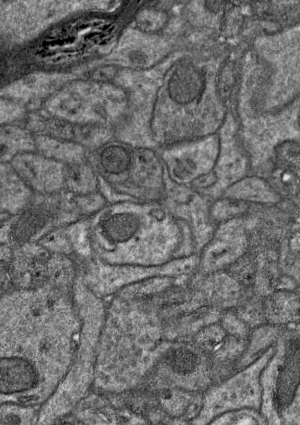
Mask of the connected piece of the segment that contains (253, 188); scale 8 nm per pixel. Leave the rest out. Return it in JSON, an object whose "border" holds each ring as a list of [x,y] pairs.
{"border":[[[248,176],[235,182],[225,190],[223,198],[261,205],[278,205],[282,201],[281,196],[265,179],[256,176]]]}

